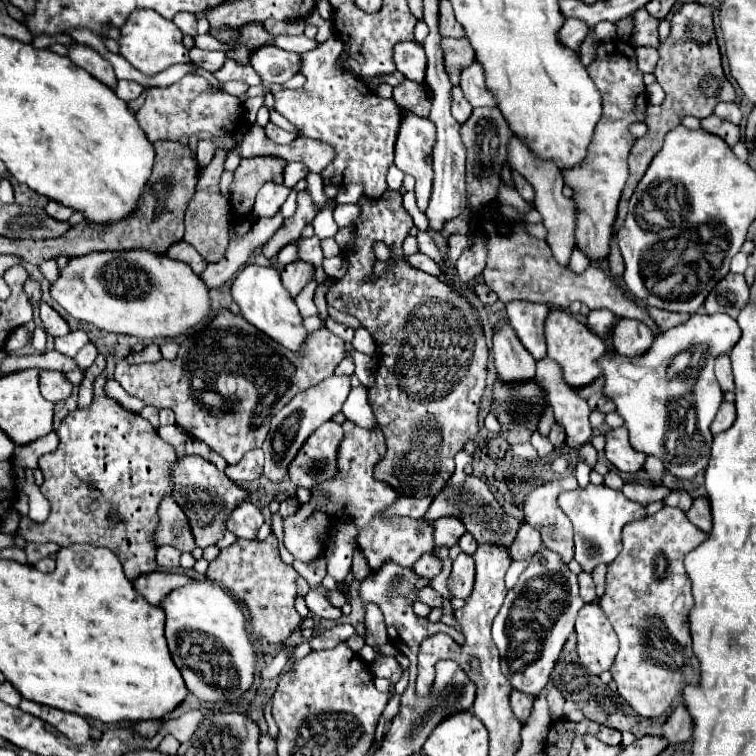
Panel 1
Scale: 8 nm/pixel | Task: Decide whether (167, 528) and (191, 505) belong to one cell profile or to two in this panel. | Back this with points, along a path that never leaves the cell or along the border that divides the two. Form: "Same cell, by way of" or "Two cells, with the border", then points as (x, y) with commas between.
Two cells, with the border (169, 496), (173, 497), (173, 500), (180, 506), (180, 509), (185, 513), (185, 516), (189, 521), (189, 526), (192, 530), (196, 546)

